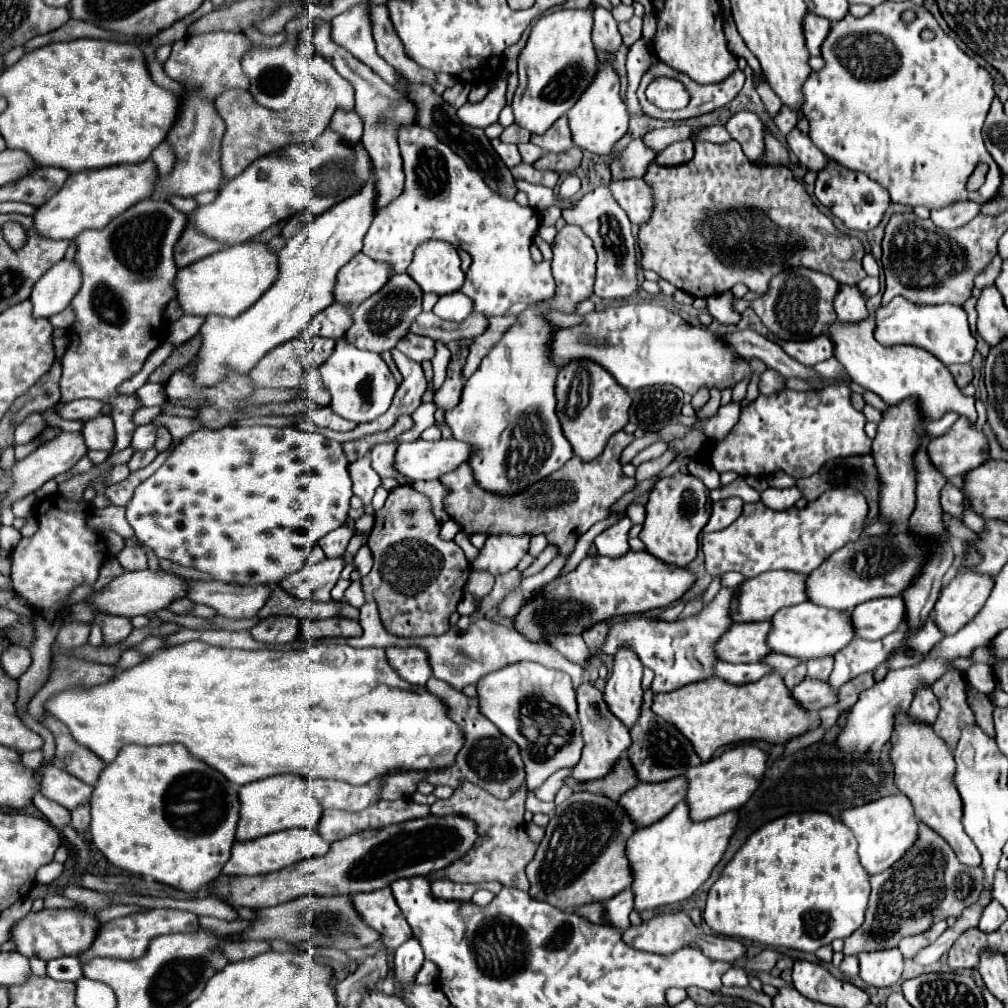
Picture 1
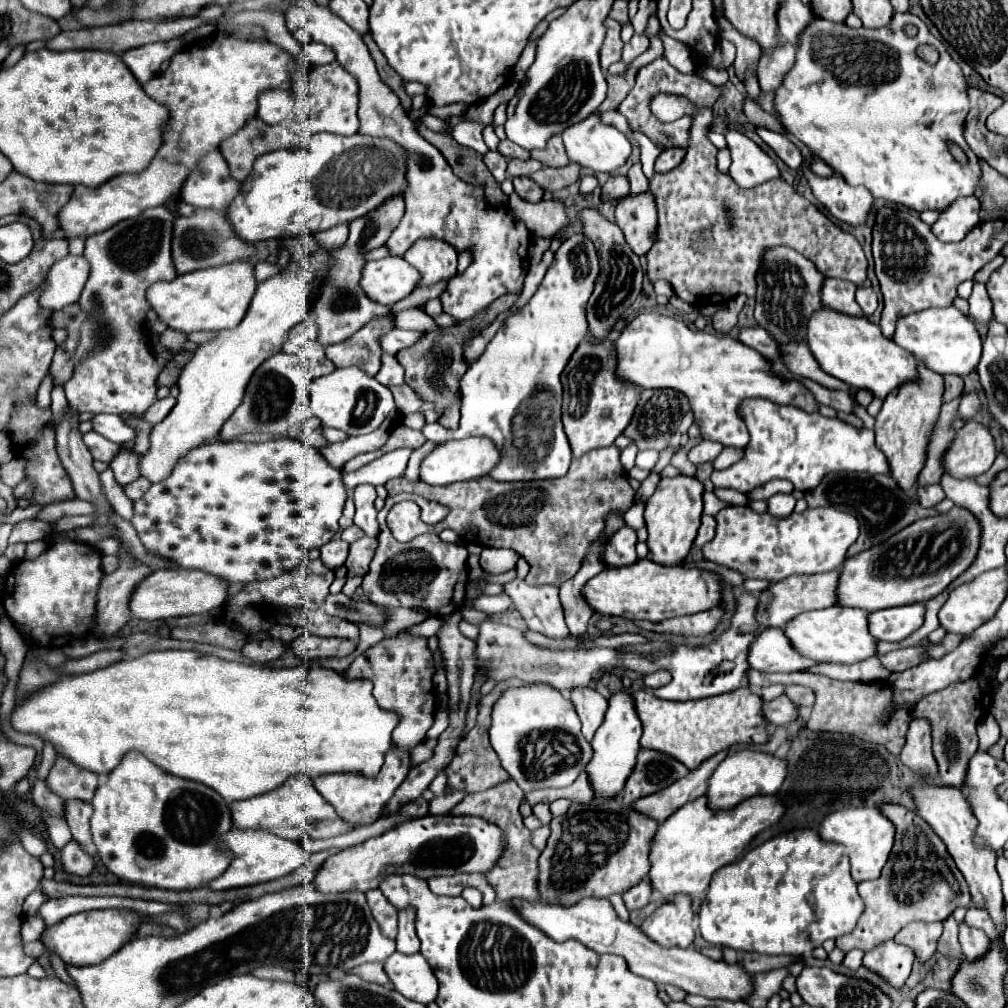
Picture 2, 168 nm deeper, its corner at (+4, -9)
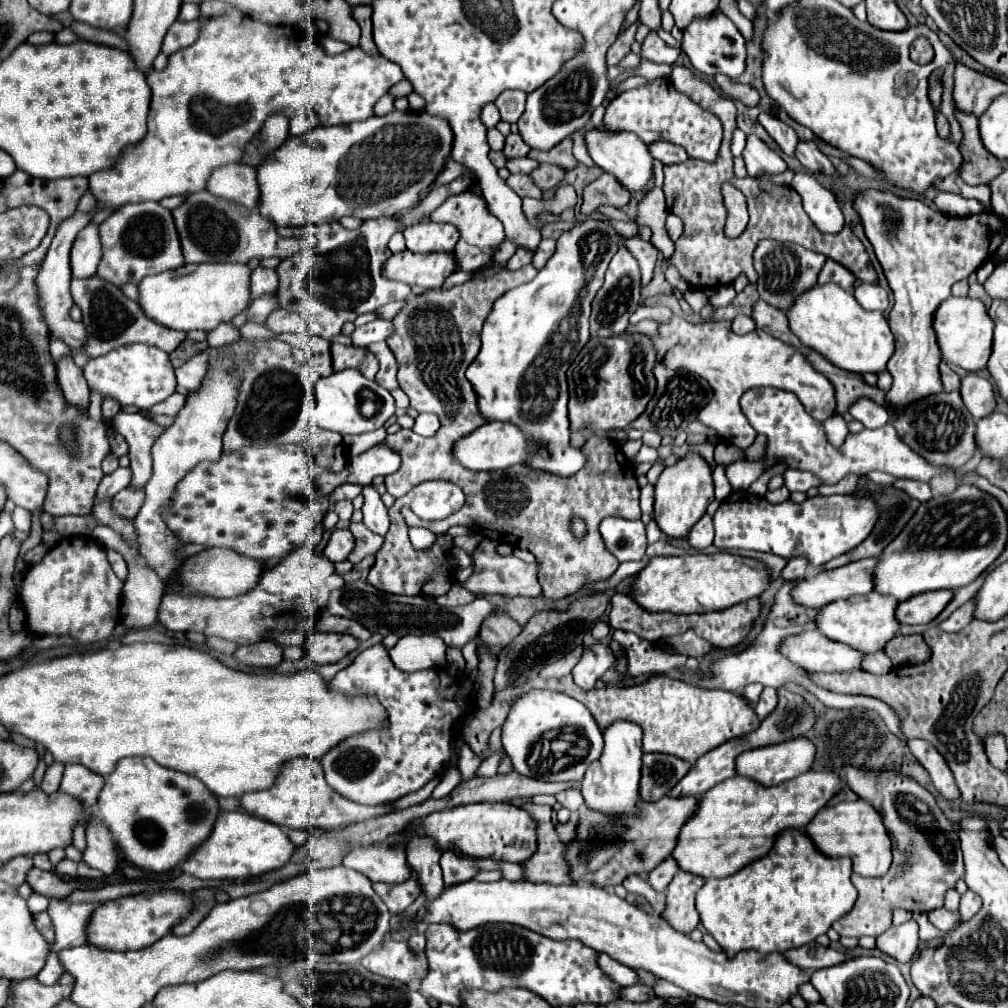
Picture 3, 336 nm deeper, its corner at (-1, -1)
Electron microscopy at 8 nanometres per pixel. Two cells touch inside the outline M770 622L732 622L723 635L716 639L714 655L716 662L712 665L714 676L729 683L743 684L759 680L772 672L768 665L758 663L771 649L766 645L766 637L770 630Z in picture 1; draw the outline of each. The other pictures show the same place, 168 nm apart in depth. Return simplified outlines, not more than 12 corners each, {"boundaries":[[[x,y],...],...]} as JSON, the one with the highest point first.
{"boundaries":[[[732,622],[716,660],[756,663],[771,652],[770,622]],[[714,662],[715,677],[734,684],[750,683],[772,672],[758,662]]]}

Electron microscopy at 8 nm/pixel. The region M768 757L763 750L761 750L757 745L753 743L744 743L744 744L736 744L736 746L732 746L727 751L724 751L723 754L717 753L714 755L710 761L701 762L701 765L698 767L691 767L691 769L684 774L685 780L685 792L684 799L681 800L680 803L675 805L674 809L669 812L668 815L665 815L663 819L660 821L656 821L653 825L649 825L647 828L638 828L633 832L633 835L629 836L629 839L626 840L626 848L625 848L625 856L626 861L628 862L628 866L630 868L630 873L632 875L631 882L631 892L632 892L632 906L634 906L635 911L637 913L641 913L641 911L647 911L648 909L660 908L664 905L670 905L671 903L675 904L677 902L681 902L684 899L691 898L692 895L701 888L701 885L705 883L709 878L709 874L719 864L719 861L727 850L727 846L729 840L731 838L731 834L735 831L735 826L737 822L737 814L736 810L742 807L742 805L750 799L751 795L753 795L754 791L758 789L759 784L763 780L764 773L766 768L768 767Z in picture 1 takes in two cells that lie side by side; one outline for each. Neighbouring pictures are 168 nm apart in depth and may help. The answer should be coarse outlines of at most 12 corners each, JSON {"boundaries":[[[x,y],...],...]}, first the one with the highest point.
{"boundaries":[[[753,743],[684,774],[691,822],[742,807],[768,764]],[[683,800],[626,840],[637,913],[691,898],[727,850],[729,811]]]}

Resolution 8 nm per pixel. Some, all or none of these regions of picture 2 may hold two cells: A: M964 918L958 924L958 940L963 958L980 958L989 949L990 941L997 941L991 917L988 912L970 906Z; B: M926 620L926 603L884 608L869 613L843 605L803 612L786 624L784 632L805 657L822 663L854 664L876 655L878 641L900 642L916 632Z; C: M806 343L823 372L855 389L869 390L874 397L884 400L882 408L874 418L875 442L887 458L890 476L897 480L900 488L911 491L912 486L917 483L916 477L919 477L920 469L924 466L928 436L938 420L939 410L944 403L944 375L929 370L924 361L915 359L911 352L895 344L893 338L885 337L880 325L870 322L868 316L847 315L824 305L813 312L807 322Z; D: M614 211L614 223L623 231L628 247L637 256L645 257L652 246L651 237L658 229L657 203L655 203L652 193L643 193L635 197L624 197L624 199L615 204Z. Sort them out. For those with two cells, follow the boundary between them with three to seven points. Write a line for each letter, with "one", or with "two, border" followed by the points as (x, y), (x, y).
A: two, border (964, 921), (973, 926), (980, 927), (991, 939)
B: two, border (870, 613), (867, 621), (868, 628), (878, 640)
C: two, border (917, 359), (916, 375), (900, 383), (883, 399)
D: one

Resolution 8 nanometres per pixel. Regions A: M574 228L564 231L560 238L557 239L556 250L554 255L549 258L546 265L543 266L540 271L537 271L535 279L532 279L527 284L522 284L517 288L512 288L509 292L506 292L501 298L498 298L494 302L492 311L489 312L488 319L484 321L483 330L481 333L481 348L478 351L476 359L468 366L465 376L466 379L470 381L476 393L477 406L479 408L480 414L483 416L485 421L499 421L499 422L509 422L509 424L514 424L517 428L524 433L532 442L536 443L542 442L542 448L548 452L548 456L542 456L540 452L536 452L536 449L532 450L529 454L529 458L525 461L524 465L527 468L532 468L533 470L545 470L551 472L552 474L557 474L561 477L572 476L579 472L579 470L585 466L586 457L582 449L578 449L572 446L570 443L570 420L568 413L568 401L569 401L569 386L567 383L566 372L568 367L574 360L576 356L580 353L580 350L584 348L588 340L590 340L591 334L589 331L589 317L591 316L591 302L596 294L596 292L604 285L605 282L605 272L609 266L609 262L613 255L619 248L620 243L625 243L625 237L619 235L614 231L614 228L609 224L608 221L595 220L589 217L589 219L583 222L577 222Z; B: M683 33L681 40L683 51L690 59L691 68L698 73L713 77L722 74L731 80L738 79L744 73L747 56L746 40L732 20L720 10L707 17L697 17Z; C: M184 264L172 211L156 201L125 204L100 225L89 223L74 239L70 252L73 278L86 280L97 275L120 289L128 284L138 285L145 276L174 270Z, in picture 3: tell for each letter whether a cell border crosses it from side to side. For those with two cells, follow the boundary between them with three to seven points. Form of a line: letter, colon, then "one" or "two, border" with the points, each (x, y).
A: one
B: one
C: two, border (98, 225), (101, 256), (97, 263), (97, 274)

